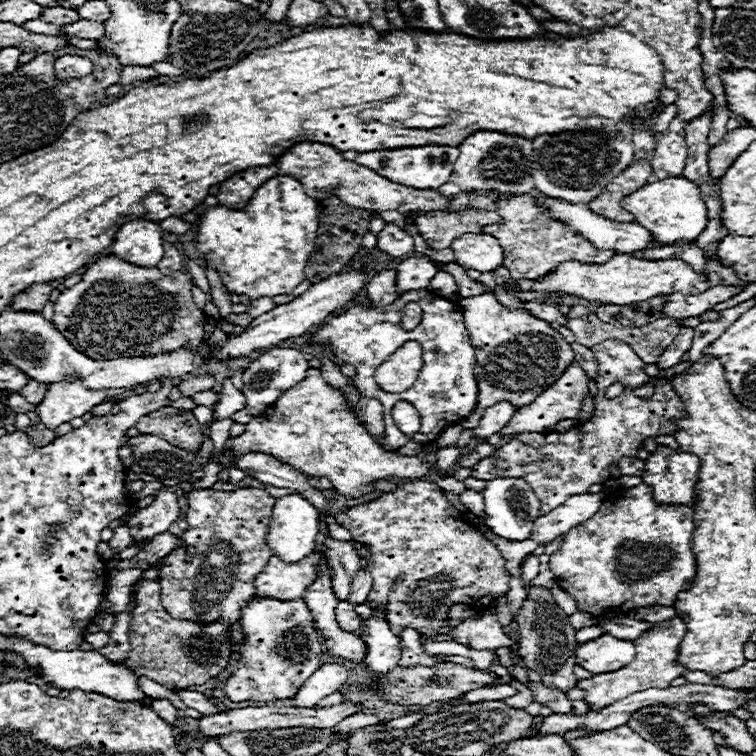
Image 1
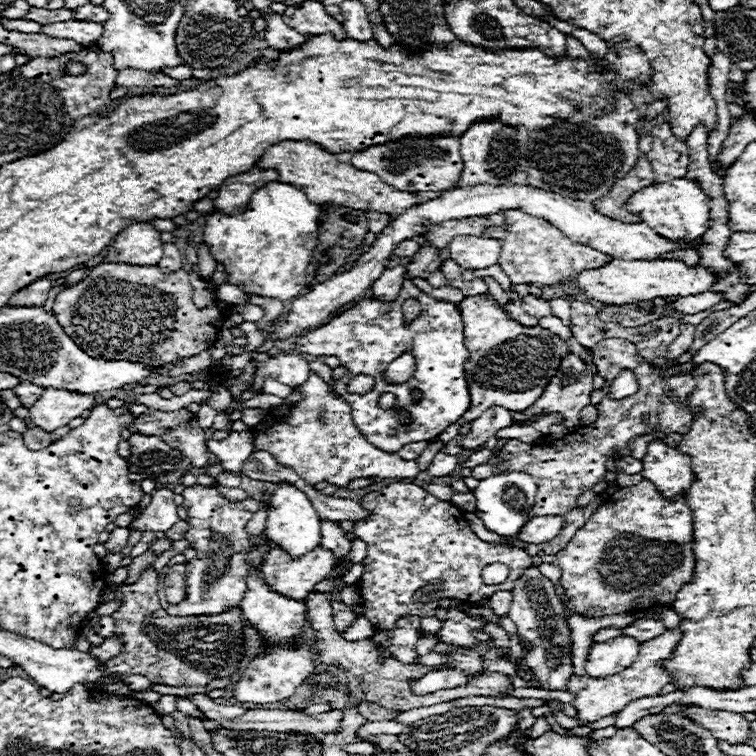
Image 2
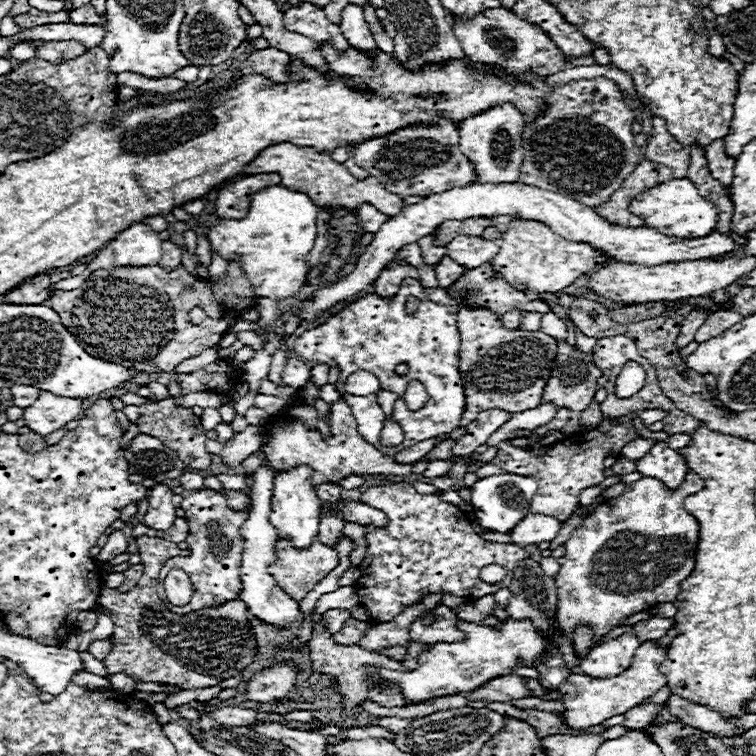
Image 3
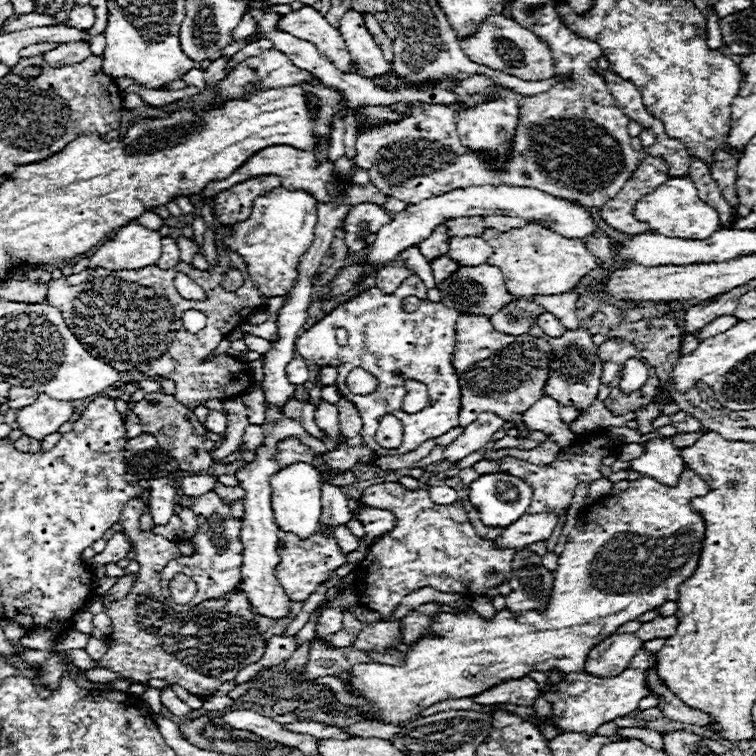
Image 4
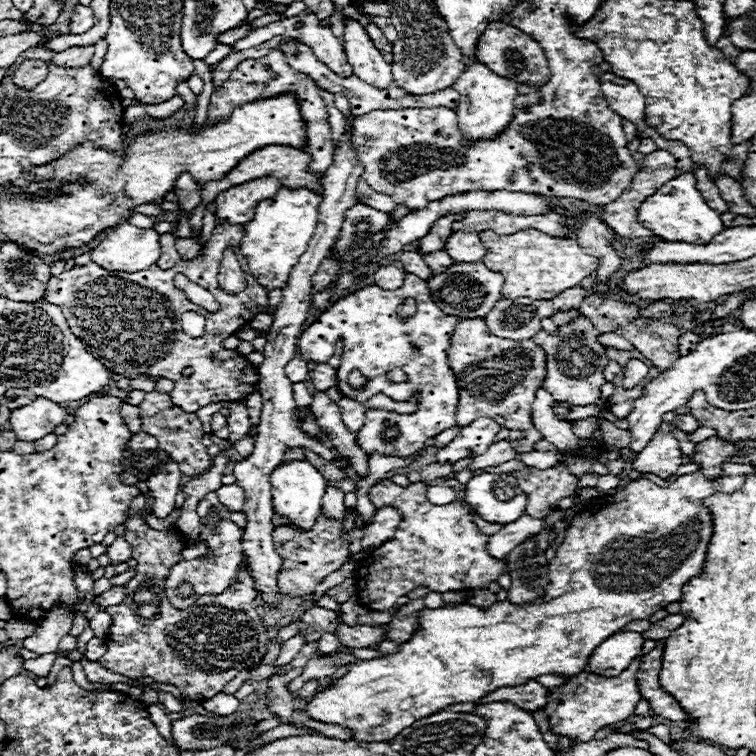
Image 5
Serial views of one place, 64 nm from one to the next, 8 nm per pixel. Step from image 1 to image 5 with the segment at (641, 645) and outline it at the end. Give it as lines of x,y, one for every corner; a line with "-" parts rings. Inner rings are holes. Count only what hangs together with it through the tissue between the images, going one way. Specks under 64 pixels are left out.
638,656
620,676
606,678
606,676
582,672
582,674
568,678
568,682
562,684
560,688
550,688
546,712
550,716
552,732
588,742
588,740
594,738
594,734
602,726
618,724
618,722
626,720
628,716
632,716
638,700
642,698
640,688
638,688
638,680
636,680
640,664
642,662
640,662
640,656

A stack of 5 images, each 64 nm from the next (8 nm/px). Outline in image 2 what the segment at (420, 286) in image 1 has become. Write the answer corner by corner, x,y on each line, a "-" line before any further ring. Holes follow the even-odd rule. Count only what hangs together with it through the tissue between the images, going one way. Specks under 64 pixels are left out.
424,244
424,248
414,258
410,258
408,264
404,264
404,268
406,268
406,276
404,278
412,280
412,282
416,278
426,280
428,274
436,272
440,268
440,264
442,264
442,260
438,258
438,252
440,250
430,248
430,244

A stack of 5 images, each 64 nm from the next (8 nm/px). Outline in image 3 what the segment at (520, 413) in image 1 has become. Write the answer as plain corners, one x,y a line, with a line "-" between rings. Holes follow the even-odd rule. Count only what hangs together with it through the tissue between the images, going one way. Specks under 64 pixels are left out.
560,342
558,370
572,376
552,376
542,394
542,402
552,402
556,408
568,408
572,412
582,412
592,402
598,390
596,378
602,370
594,364
592,354
582,354
578,348

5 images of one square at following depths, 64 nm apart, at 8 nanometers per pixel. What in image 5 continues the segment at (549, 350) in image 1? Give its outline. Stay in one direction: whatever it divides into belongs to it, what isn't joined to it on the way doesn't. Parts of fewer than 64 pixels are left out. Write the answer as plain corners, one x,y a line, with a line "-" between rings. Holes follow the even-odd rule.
460,318
452,334
448,364
458,378
460,402
456,424
468,426
480,416
494,418
500,426
512,430
514,450
530,452
532,444
542,440
530,418
530,406
536,400
536,390
546,378
546,352
534,340
508,340
488,332
484,318

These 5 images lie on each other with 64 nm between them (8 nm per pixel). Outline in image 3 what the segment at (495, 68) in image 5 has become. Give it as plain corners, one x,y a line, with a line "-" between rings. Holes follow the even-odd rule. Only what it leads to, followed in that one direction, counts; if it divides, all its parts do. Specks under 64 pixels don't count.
502,6
482,10
478,16
470,20
452,16
452,30
468,58
488,64
500,64
508,72
526,72
532,68
538,74
548,76
560,72
566,64
562,50
550,40
550,36
544,30
518,18
512,10
506,10

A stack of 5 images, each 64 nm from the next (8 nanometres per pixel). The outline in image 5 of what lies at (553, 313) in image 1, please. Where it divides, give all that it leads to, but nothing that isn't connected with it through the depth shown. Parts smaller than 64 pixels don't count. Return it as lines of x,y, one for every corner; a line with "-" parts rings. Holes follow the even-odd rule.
458,262
446,274
432,276
428,282
428,288
442,312
454,314
458,318
482,318
496,306
496,302
504,300
500,292
502,284
504,284
504,276
500,272
486,268
482,262
476,262
476,264

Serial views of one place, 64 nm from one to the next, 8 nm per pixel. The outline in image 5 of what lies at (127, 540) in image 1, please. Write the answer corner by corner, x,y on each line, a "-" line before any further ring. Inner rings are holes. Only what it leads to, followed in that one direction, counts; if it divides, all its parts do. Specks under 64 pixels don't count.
118,536
118,538
108,546
106,554
108,554
108,558
110,558
112,564
120,564
120,562
126,562
126,560
132,558
132,548
130,548
130,544
128,544
122,536

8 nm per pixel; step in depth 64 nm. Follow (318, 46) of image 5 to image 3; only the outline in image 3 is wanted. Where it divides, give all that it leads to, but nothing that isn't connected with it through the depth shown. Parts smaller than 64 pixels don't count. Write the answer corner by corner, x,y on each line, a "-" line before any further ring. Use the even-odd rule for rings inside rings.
302,2
302,4
286,10
284,26
292,32
298,32
298,34
314,40
314,42
330,42
338,50
344,50
348,46
340,26
332,24
326,18
324,10
310,2

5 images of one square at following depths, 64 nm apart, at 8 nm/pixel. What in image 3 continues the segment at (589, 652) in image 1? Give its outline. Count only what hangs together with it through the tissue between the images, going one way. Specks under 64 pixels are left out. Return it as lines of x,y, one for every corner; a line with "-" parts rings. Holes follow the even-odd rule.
622,634
620,638
596,644
582,660
580,670
592,678
616,676
632,664
638,646
640,642
634,634

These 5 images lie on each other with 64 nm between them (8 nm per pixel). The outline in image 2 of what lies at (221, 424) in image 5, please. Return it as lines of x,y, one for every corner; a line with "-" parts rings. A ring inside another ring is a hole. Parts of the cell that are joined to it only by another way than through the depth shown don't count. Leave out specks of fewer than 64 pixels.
202,406
202,408
200,408
200,412
196,412
196,418
198,418
198,426
202,426
204,430
212,428
214,416
216,416
216,410
214,410
212,406

